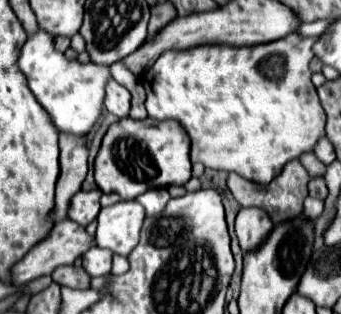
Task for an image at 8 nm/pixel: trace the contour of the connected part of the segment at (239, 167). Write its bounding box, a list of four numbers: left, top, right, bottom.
[141,34,325,184]

